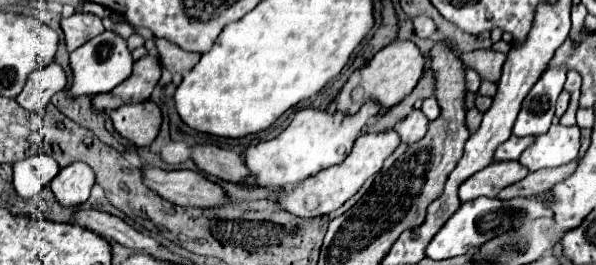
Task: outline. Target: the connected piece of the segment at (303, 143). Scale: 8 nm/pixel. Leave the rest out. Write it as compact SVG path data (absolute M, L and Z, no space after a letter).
M368 101L356 115L346 115L340 111L328 113L310 107L296 111L290 125L278 137L246 147L246 151L242 153L242 159L250 171L246 181L256 183L260 187L298 185L306 177L312 177L330 165L342 163L350 153L356 137L378 113L380 105L374 101Z

